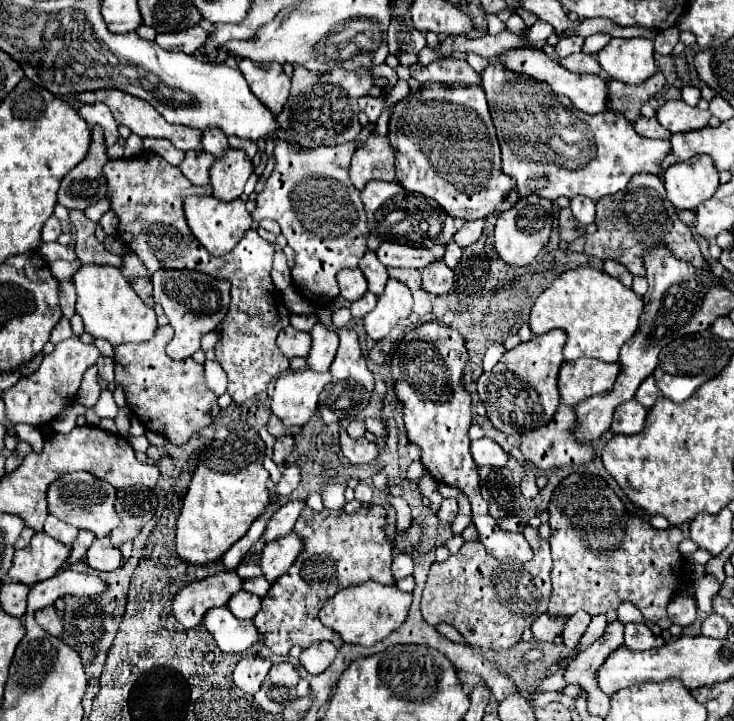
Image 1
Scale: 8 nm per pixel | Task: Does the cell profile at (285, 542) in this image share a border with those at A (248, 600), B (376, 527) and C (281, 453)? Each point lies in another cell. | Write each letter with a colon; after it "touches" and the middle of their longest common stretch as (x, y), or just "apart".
A: apart
B: touches (295, 559)
C: apart

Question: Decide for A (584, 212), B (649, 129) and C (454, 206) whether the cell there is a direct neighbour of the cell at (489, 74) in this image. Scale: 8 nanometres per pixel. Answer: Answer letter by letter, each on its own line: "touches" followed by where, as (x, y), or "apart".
A: touches (585, 196)
B: touches (644, 136)
C: touches (496, 137)

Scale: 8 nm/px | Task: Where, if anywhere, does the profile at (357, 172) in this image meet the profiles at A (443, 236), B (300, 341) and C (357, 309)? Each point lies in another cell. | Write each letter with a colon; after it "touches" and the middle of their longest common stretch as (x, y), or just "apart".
A: touches (379, 180)
B: apart
C: apart

